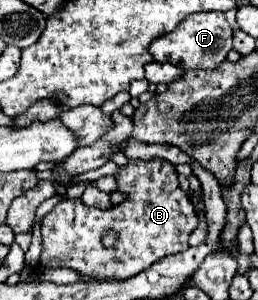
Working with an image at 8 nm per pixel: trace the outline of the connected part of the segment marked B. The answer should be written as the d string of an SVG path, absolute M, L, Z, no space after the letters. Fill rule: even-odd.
M132 160L128 166L124 166L120 170L120 174L116 176L118 180L118 190L124 192L128 196L128 200L120 206L112 206L108 210L98 210L98 208L88 208L84 206L80 200L62 200L54 206L54 210L50 214L44 216L42 220L42 266L64 266L64 268L72 268L78 270L84 276L94 276L100 280L124 280L124 278L132 278L134 274L146 270L148 266L154 264L154 260L160 260L164 256L170 254L178 254L190 248L188 238L194 232L196 224L198 224L198 216L194 212L192 200L188 198L188 194L180 188L178 182L178 174L174 172L174 166L170 162L164 160ZM114 232L116 234L116 242L112 248L104 248L102 246L102 236Z

